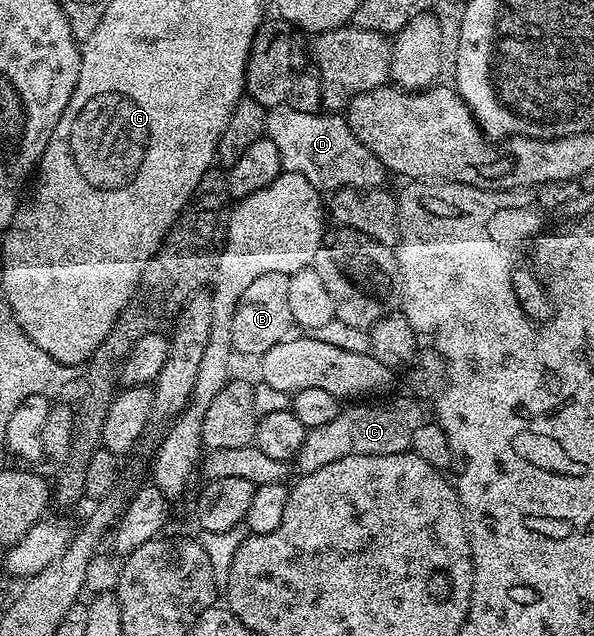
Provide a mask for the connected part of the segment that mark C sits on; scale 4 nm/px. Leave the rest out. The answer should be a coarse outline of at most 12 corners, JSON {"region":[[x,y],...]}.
{"region":[[408,397],[352,403],[309,429],[300,475],[346,455],[409,452],[422,416]]}

